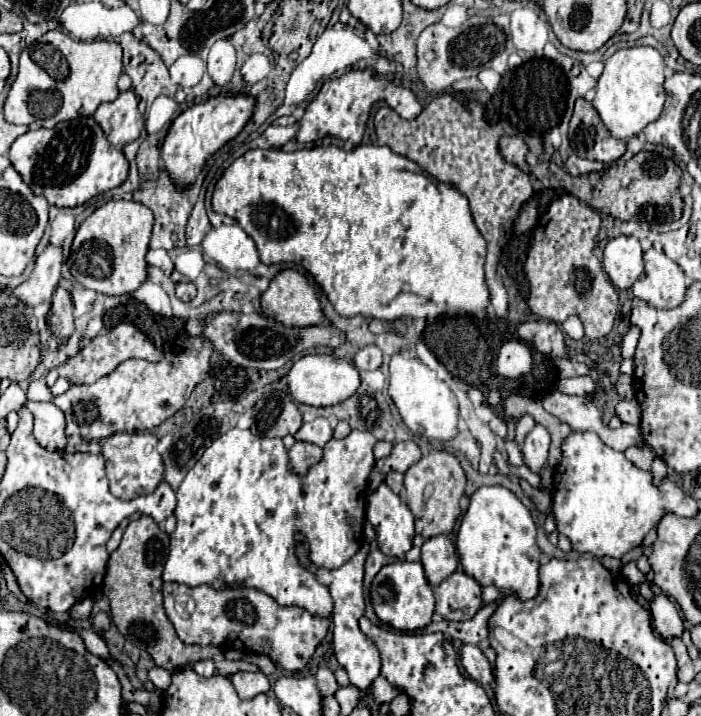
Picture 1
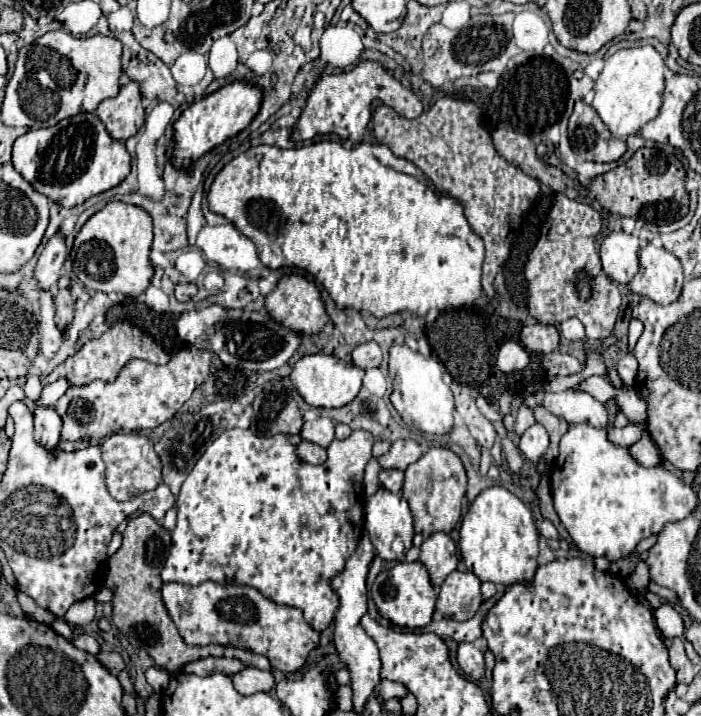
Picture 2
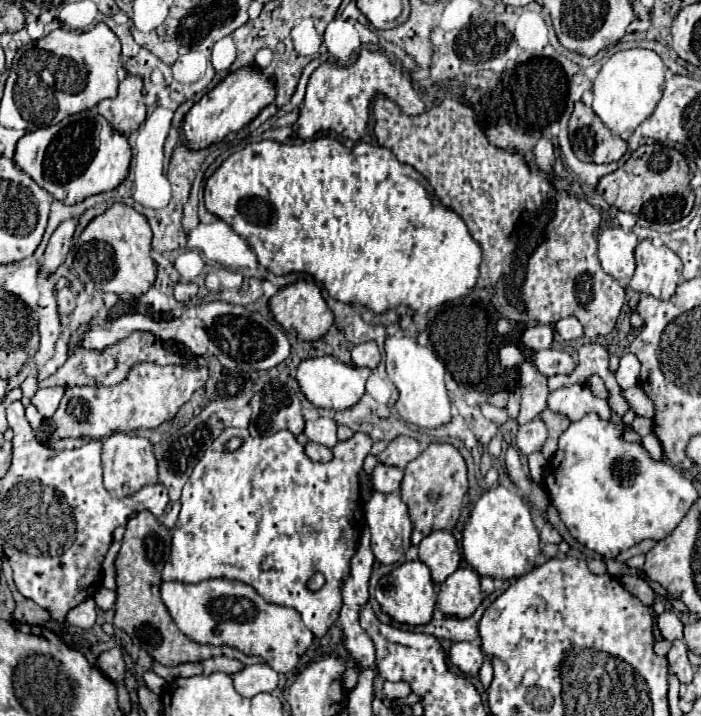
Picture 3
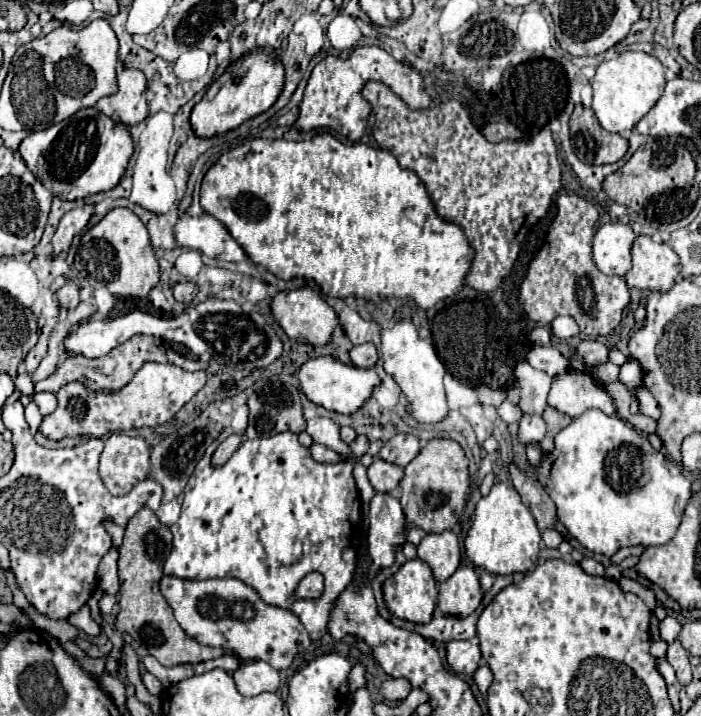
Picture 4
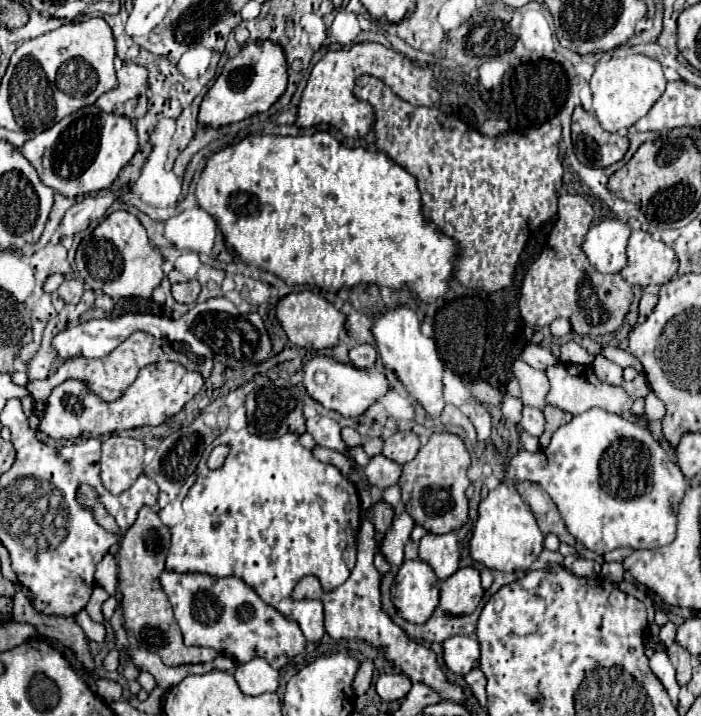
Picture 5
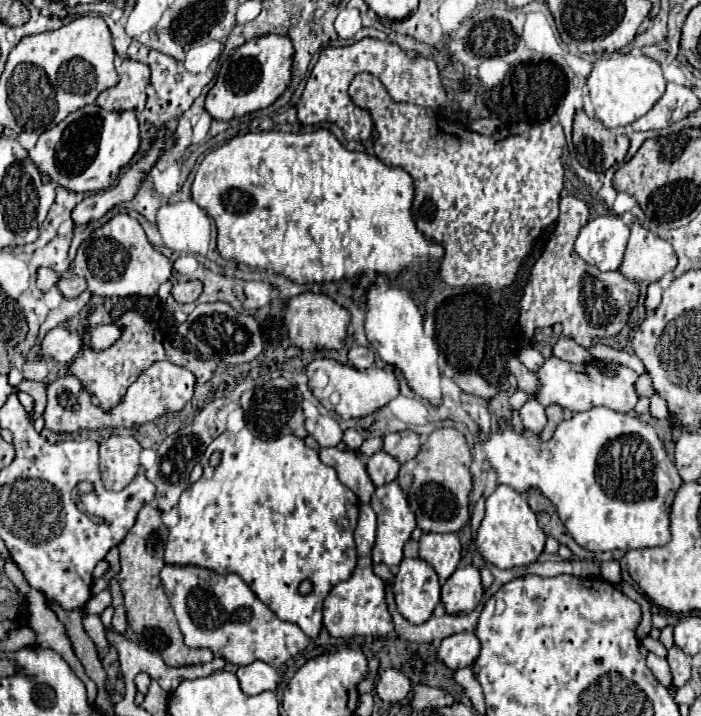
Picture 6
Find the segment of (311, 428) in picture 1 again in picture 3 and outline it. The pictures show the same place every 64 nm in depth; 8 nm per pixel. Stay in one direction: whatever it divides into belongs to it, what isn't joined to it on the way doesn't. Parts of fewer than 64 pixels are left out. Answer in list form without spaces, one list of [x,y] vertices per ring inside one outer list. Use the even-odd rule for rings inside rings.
[[[316,418],[306,422],[306,432],[304,432],[312,442],[324,444],[328,448],[334,448],[338,444],[336,438],[336,422],[332,418]]]

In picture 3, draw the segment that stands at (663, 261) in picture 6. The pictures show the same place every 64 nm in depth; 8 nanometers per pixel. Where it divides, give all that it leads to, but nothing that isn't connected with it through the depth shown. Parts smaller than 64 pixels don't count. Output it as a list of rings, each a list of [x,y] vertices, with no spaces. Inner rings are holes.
[[[640,240],[636,246],[636,272],[628,284],[636,292],[666,300],[674,294],[680,282],[680,272],[682,260],[668,246]]]

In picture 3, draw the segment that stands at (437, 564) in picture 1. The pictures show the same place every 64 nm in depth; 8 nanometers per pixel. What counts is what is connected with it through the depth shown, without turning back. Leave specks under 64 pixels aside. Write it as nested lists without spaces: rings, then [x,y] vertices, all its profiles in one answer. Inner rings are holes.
[[[432,532],[418,546],[420,560],[430,568],[432,580],[442,584],[460,564],[460,548],[452,532]]]

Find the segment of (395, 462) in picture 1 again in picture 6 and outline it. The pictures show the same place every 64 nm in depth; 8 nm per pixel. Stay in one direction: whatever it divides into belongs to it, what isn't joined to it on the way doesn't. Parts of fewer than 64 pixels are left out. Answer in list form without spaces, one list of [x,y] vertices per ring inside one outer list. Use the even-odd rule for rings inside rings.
[[[412,430],[392,432],[384,436],[384,452],[394,456],[400,464],[412,460],[420,450],[420,436]]]

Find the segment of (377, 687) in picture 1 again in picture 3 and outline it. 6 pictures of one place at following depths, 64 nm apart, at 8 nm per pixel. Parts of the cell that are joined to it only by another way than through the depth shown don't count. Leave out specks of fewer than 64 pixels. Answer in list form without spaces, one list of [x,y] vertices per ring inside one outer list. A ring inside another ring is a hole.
[[[384,682],[384,696],[388,700],[406,698],[410,694],[410,686],[406,682]]]

